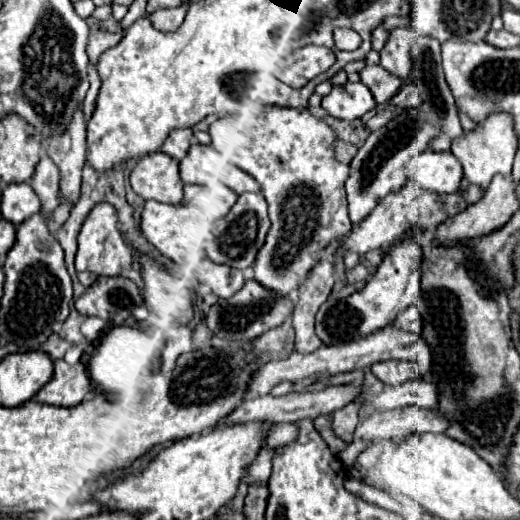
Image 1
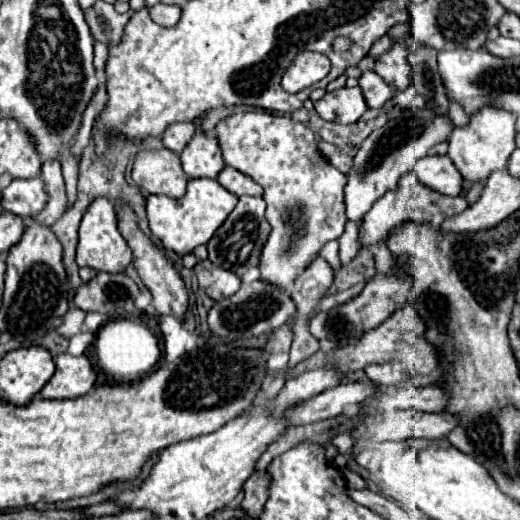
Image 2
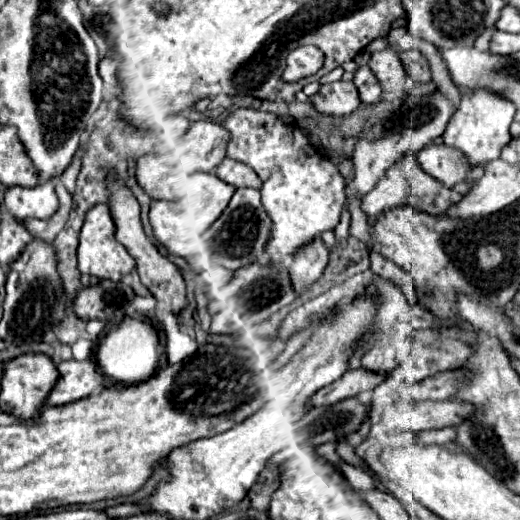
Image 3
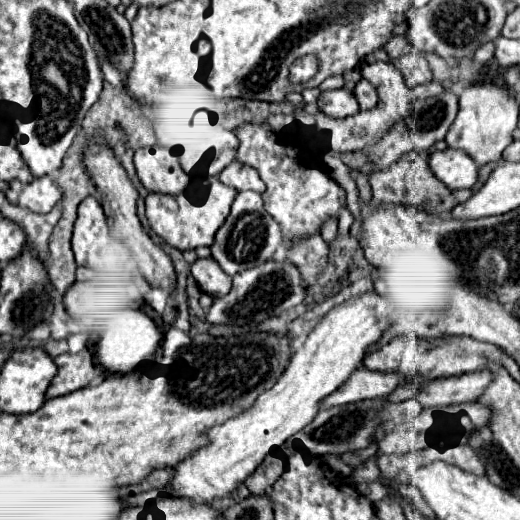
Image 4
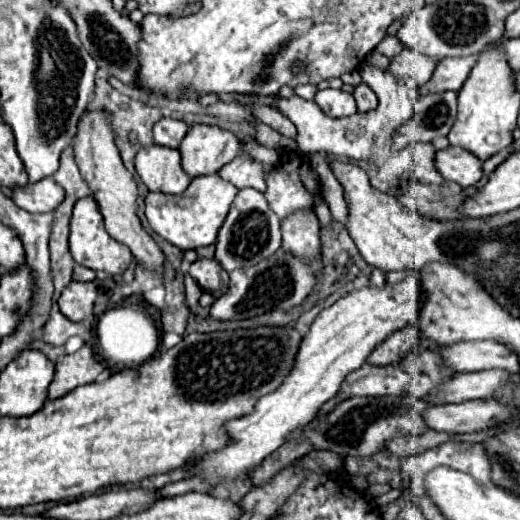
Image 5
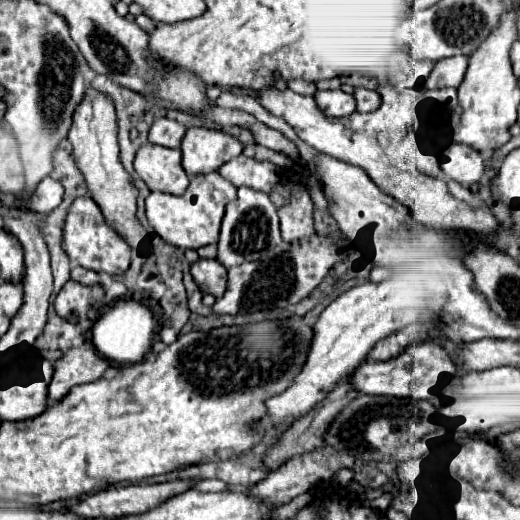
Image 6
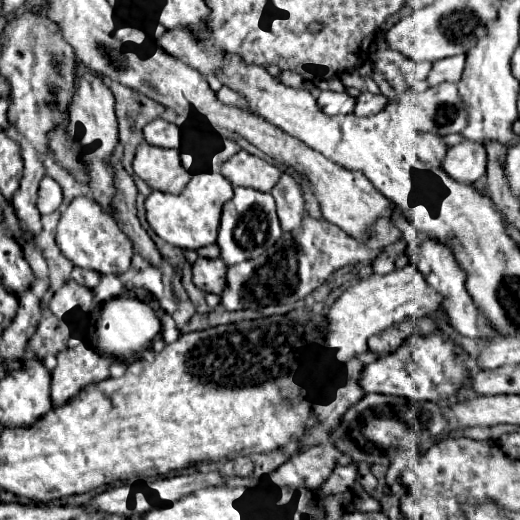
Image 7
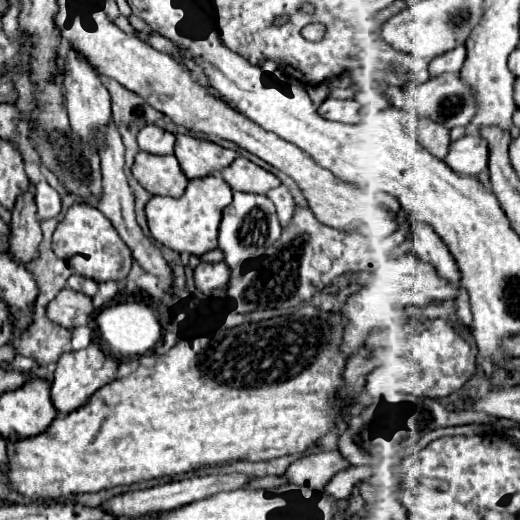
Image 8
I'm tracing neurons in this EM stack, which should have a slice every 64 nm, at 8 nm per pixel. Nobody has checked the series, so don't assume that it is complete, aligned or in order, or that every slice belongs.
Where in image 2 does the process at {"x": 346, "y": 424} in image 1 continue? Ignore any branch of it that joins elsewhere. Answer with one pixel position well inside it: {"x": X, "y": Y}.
{"x": 343, "y": 441}

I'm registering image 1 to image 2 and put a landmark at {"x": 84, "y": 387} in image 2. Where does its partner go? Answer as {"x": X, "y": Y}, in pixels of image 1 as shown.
{"x": 81, "y": 392}

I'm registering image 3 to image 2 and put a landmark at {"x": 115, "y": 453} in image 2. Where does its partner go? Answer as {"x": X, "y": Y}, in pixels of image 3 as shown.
{"x": 118, "y": 460}

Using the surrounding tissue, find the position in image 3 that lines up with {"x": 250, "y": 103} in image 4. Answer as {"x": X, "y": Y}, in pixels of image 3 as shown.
{"x": 247, "y": 96}

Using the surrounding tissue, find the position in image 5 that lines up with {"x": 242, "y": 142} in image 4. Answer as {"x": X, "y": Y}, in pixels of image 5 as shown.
{"x": 242, "y": 142}

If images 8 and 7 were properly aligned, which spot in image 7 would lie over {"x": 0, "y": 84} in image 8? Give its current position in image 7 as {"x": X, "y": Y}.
{"x": 0, "y": 78}

